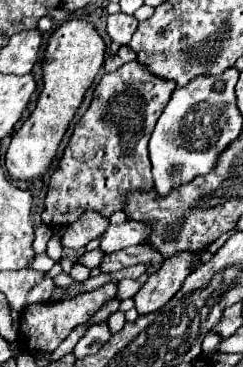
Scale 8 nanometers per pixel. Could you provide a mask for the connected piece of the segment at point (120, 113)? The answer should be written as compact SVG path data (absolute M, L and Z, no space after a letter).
M133 61L113 73L105 73L93 89L93 101L73 129L71 141L53 171L45 195L41 221L53 225L71 225L87 209L111 217L123 209L125 193L133 189L151 189L151 161L147 143L151 131L171 99L175 85L153 77L141 63Z

